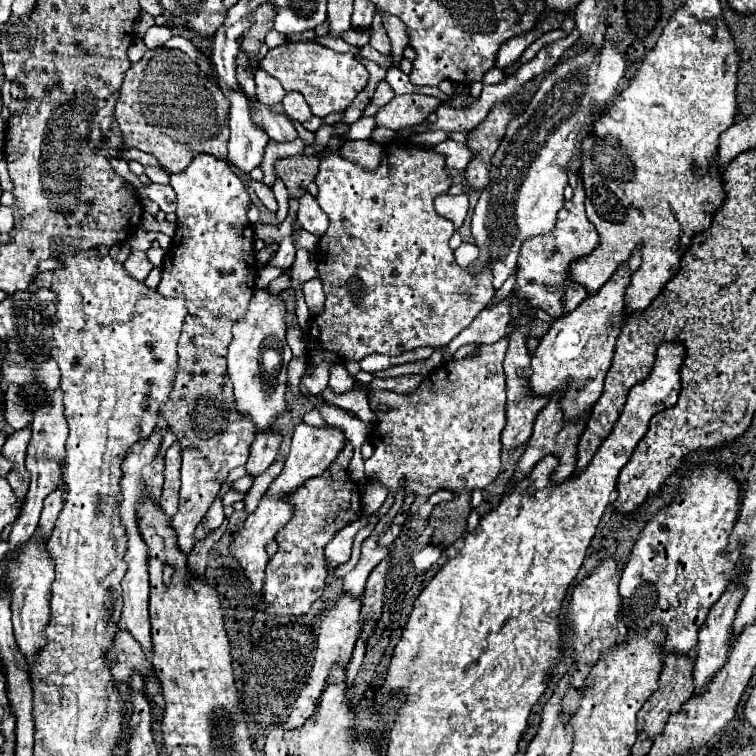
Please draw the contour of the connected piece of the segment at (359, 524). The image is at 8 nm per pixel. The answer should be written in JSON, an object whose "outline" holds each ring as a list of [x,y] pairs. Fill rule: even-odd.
{"outline":[[[367,516],[351,522],[351,526],[345,526],[339,530],[339,534],[335,534],[335,538],[325,546],[325,556],[333,562],[333,564],[345,564],[351,558],[351,544],[355,534],[367,524]]]}

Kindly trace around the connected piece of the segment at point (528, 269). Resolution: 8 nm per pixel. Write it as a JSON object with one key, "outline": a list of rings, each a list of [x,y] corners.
{"outline":[[[579,178],[577,188],[573,190],[573,198],[565,200],[563,208],[559,210],[555,228],[547,234],[527,238],[517,258],[517,282],[513,294],[521,302],[529,302],[531,306],[545,310],[551,318],[569,314],[589,296],[587,288],[569,280],[571,262],[591,254],[591,250],[595,250],[599,244],[599,234],[595,226],[591,226],[591,222],[587,220],[583,202],[585,202],[585,192],[583,192],[583,182]]]}

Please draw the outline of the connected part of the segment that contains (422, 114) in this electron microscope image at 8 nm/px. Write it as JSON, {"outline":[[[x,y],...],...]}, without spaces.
{"outline":[[[403,94],[395,96],[387,106],[375,116],[377,126],[399,130],[415,124],[423,124],[431,112],[439,108],[441,100],[425,94]]]}

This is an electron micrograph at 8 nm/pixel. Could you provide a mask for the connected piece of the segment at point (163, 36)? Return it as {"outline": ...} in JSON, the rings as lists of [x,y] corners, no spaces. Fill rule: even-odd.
{"outline":[[[153,26],[147,30],[145,34],[145,44],[147,48],[155,48],[155,46],[161,46],[163,42],[167,42],[171,38],[171,30],[169,28],[163,28],[163,26]]]}

